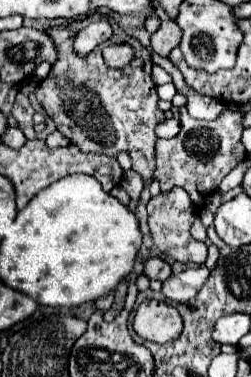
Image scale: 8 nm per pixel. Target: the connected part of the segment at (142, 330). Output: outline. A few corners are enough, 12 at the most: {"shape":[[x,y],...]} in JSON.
{"shape":[[145,299],[133,329],[141,339],[169,343],[183,321],[173,305]]}

